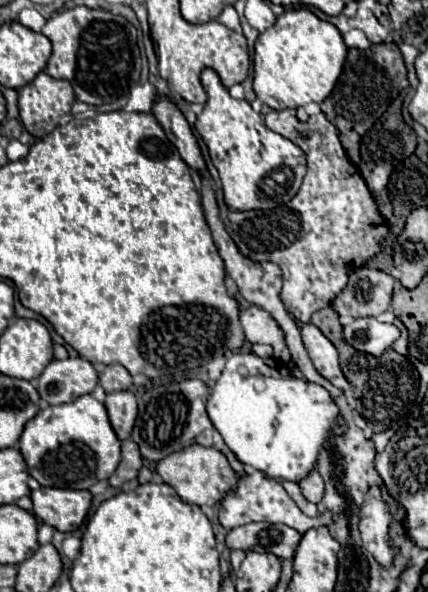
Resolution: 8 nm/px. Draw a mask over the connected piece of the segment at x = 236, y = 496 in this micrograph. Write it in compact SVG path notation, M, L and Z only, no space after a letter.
M246 467L246 475L238 477L238 489L230 491L226 495L226 499L220 503L220 515L218 517L226 529L234 529L238 525L252 523L252 521L266 521L266 523L284 523L288 527L294 527L300 533L306 533L312 527L328 525L332 521L330 513L318 513L316 517L304 515L278 481L268 479L264 473L260 473L252 467Z

